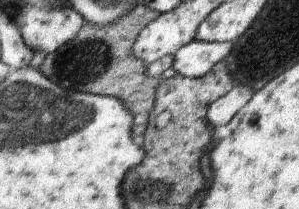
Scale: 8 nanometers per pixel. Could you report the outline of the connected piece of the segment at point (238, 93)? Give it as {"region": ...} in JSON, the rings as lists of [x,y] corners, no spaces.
{"region":[[[245,85],[234,86],[229,93],[209,105],[205,118],[213,129],[229,123],[233,115],[247,103],[253,91]]]}

